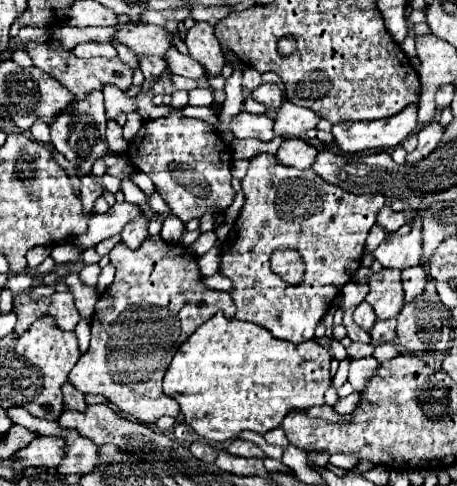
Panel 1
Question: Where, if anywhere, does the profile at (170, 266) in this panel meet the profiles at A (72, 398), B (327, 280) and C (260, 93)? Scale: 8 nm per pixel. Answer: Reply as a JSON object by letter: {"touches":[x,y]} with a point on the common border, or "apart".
{"A":{"touches":[75,387]},"B":{"touches":[233,303]},"C":"apart"}

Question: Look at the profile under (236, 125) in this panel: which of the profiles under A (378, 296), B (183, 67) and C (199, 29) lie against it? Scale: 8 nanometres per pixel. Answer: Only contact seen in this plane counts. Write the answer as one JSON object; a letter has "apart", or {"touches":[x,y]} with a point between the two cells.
{"A":"apart","B":"apart","C":"apart"}

